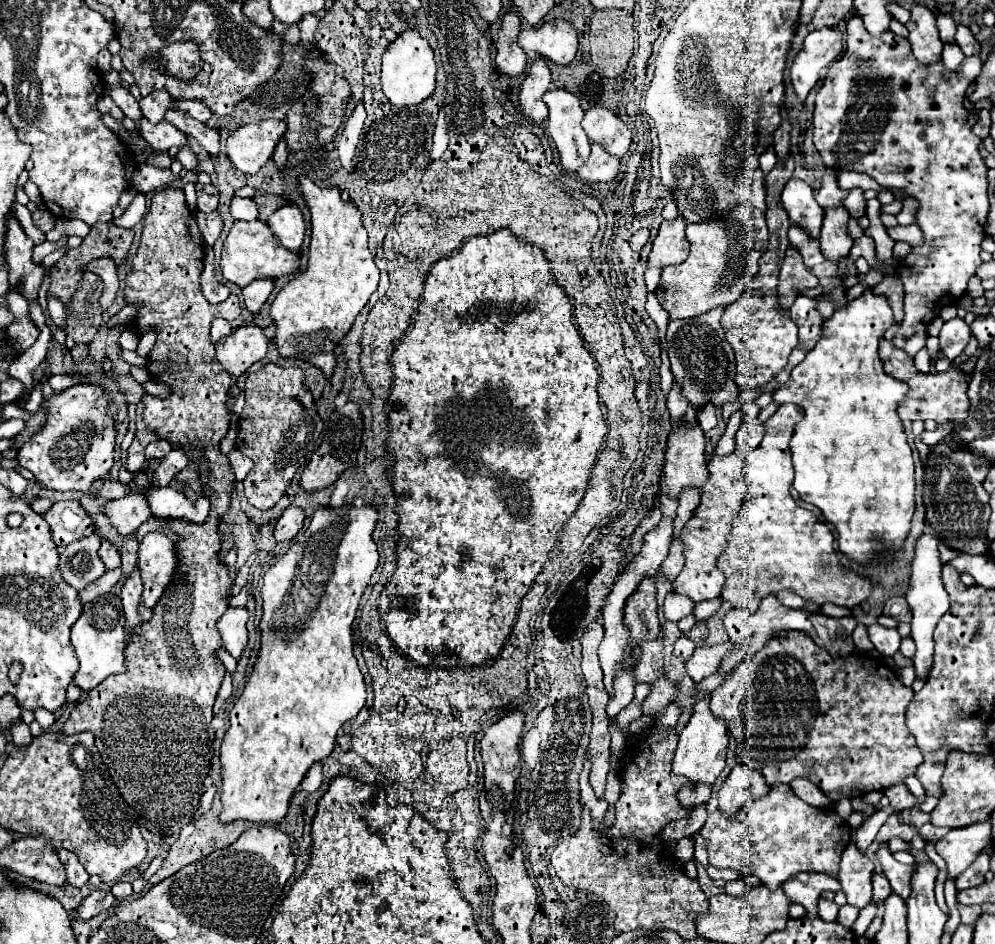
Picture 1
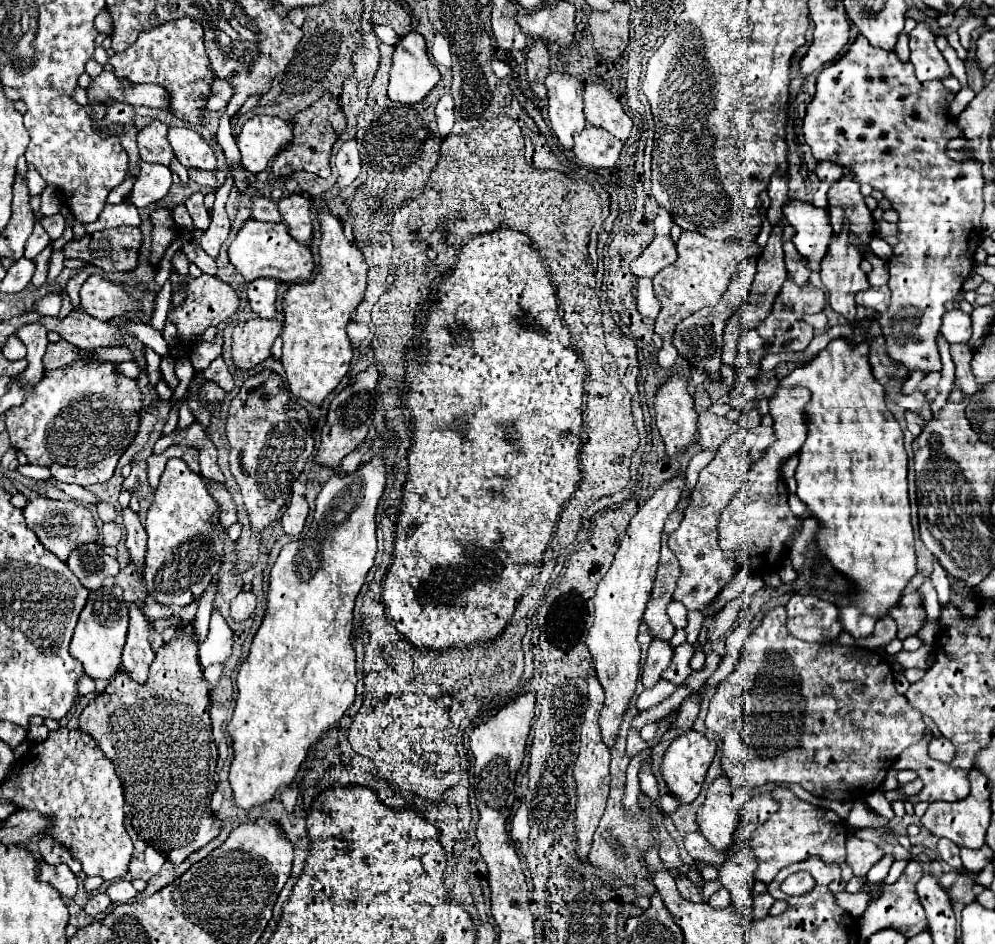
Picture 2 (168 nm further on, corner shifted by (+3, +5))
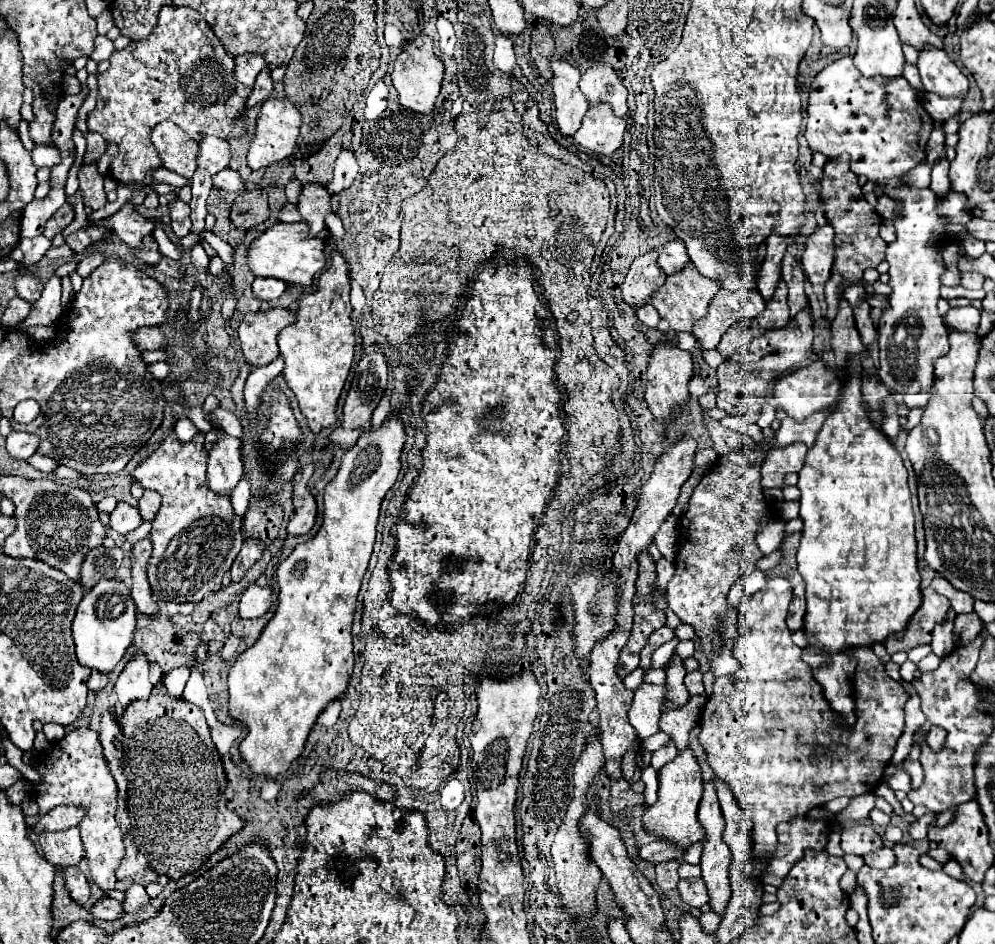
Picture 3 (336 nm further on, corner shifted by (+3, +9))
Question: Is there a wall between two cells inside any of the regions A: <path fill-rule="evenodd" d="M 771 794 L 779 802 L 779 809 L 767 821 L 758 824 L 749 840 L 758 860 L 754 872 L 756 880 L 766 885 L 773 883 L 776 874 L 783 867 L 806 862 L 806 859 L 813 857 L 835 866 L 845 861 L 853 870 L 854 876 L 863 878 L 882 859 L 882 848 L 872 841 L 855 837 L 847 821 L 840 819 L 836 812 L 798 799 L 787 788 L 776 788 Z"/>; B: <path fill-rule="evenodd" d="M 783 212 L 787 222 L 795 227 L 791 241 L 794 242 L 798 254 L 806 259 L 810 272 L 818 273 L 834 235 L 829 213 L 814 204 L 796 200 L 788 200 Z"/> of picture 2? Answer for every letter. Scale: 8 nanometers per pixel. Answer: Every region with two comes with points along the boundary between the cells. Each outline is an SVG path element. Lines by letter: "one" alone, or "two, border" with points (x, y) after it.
A: two, border (852, 832), (845, 839), (845, 860)
B: one

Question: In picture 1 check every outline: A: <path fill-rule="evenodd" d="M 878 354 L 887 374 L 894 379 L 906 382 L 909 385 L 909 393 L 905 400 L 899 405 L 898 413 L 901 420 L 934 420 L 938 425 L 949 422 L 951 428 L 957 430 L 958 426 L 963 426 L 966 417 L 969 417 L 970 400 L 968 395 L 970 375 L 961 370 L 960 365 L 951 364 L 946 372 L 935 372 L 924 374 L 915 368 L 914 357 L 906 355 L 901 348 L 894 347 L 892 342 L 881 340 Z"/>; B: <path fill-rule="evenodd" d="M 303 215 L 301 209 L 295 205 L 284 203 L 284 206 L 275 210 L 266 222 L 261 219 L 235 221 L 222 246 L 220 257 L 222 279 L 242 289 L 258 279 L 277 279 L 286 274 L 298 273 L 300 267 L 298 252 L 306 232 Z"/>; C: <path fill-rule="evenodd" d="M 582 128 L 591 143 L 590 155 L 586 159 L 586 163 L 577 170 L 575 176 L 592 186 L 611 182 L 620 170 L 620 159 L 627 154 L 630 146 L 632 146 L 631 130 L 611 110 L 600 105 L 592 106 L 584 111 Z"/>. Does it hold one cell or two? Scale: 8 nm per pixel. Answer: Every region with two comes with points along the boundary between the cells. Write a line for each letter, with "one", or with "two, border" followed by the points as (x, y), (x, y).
A: one
B: two, border (266, 222), (276, 241), (281, 246), (297, 253)
C: two, border (591, 144), (593, 142), (598, 143), (607, 152), (619, 159)

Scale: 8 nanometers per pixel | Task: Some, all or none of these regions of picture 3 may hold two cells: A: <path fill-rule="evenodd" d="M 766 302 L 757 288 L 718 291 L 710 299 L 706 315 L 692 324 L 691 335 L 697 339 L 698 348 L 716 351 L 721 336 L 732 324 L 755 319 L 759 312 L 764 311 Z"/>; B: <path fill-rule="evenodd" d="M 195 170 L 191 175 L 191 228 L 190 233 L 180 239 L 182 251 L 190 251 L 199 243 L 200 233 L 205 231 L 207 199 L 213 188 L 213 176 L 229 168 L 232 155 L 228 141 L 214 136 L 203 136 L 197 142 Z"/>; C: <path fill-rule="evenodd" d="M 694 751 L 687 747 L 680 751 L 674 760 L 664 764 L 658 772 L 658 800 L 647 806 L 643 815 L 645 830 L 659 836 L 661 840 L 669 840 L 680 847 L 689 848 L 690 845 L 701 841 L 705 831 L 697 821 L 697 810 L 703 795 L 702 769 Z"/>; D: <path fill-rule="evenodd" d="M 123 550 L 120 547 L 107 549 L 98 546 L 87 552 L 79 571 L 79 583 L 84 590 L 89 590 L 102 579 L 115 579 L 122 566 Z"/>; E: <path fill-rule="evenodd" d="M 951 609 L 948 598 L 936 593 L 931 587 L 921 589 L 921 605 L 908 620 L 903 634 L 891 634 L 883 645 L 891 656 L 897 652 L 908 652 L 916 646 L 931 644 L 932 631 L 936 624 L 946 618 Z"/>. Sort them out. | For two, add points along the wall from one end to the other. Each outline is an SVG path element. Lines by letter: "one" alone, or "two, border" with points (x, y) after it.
A: one
B: one
C: one
D: one
E: one

